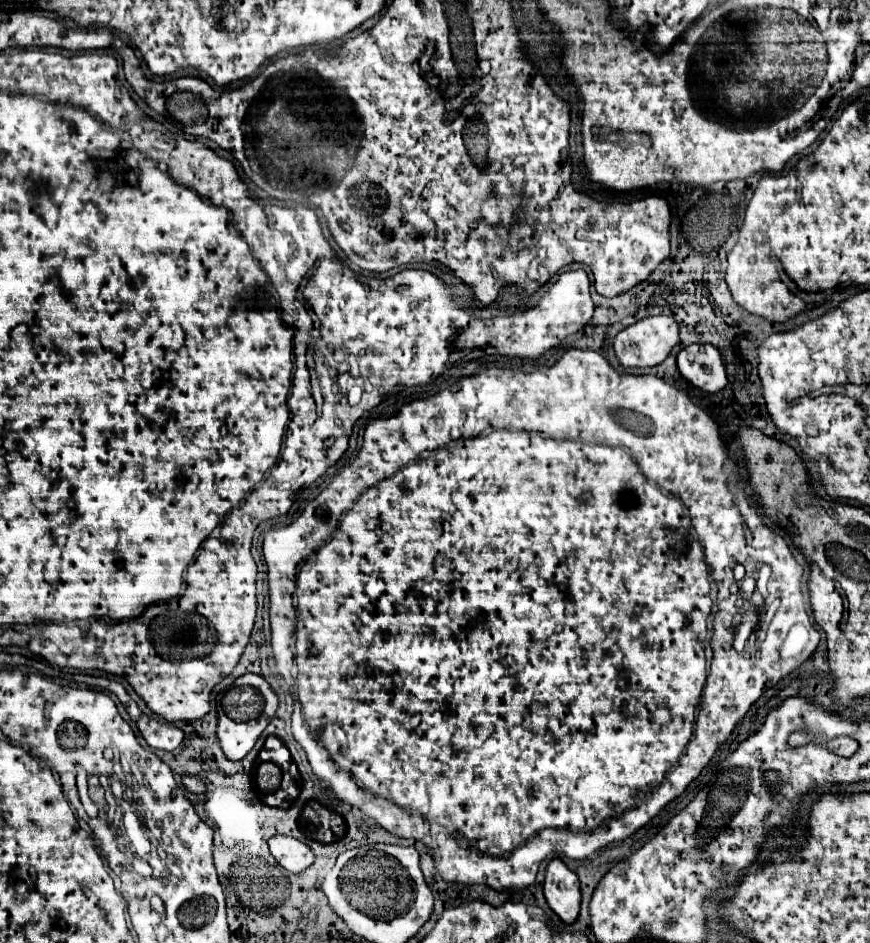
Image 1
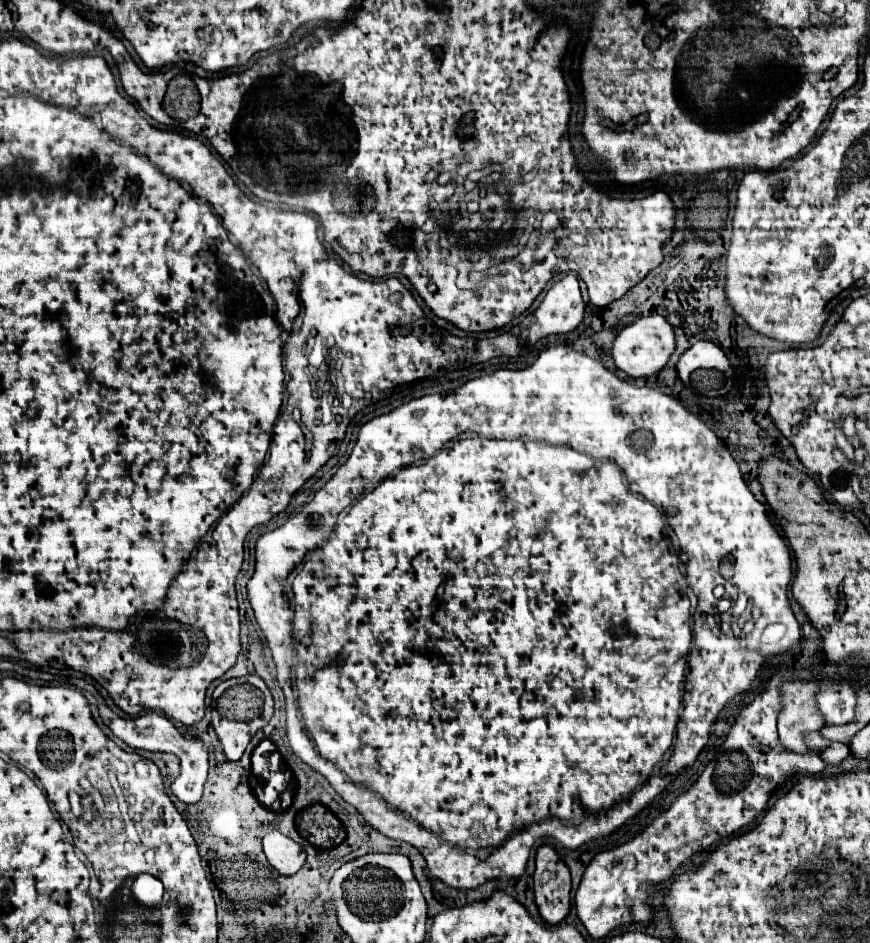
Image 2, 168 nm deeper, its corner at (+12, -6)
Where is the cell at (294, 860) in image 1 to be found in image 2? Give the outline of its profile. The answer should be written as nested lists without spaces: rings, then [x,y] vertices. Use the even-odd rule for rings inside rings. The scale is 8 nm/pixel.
[[[270,831],[264,837],[264,853],[268,863],[282,875],[294,875],[306,861],[304,849],[280,831]]]

